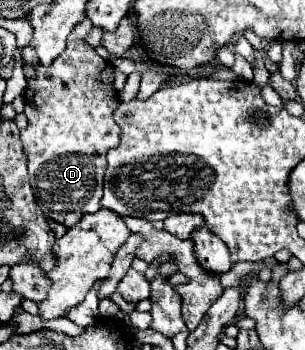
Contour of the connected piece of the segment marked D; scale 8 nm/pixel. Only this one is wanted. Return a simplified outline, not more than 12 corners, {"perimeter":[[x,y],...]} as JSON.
{"perimeter":[[90,18],[48,66],[22,50],[30,184],[68,228],[98,212],[120,142]]}

